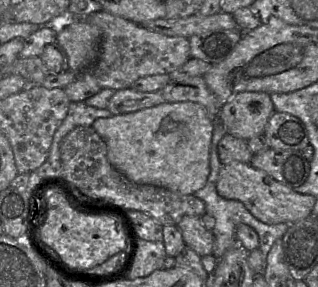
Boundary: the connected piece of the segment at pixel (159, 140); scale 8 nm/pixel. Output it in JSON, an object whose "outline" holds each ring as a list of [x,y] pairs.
{"outline":[[[165,102],[132,113],[96,119],[92,127],[107,144],[110,164],[136,184],[165,188],[183,195],[193,195],[202,189],[210,174],[210,152],[215,120],[195,102]]]}

